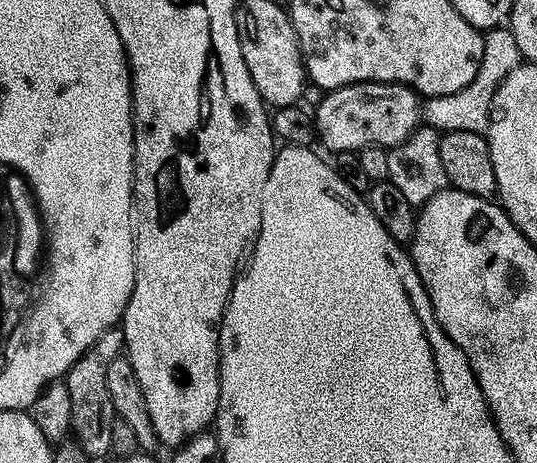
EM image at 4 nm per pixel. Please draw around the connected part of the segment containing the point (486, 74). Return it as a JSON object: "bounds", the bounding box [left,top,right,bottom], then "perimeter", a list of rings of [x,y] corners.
{"bounds":[422,28,520,135],"perimeter":[[[495,28],[485,31],[484,56],[480,56],[480,68],[476,68],[476,76],[472,76],[471,82],[464,84],[460,92],[425,99],[422,102],[422,118],[425,125],[439,132],[476,132],[485,135],[490,123],[492,96],[496,96],[496,88],[500,88],[502,81],[518,65],[520,55],[510,29]]]}

